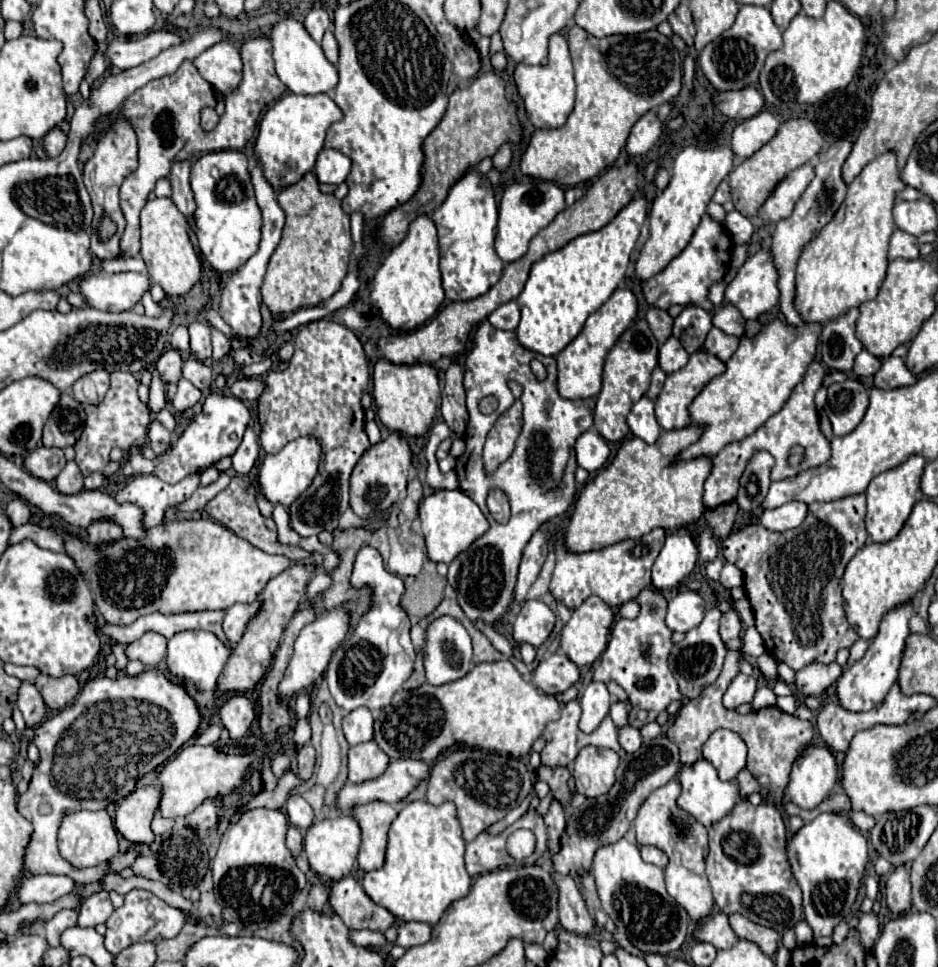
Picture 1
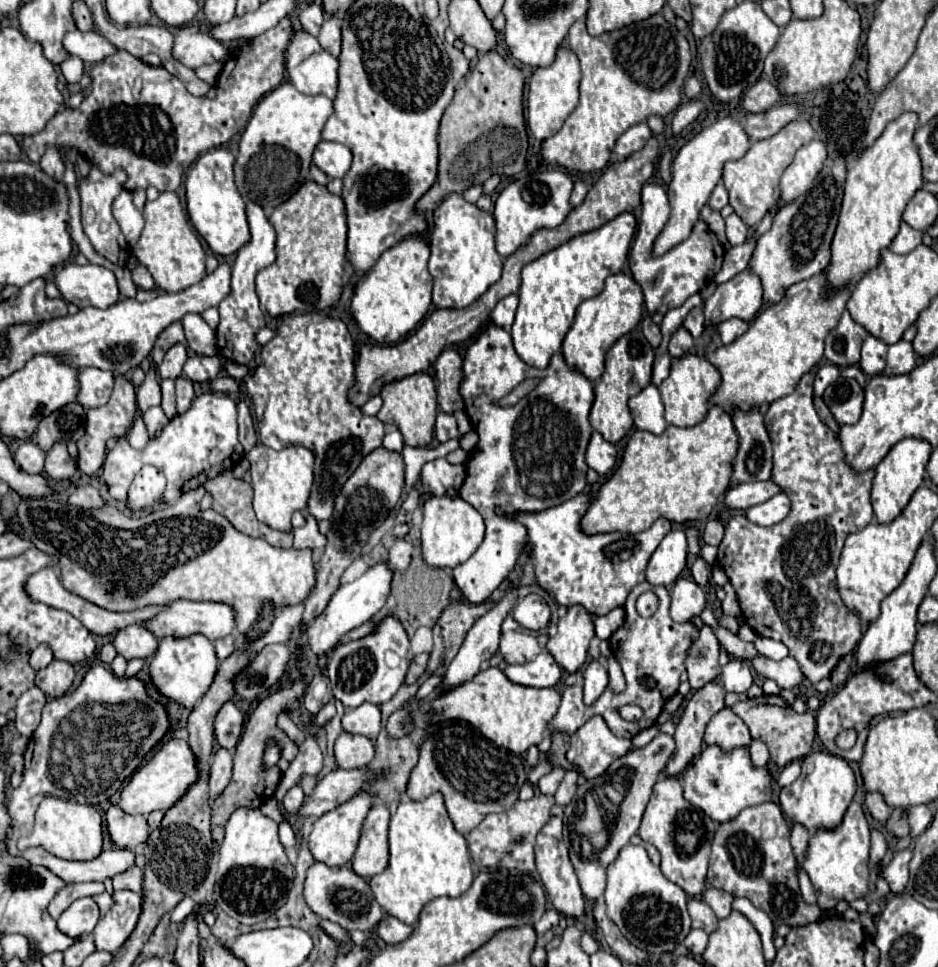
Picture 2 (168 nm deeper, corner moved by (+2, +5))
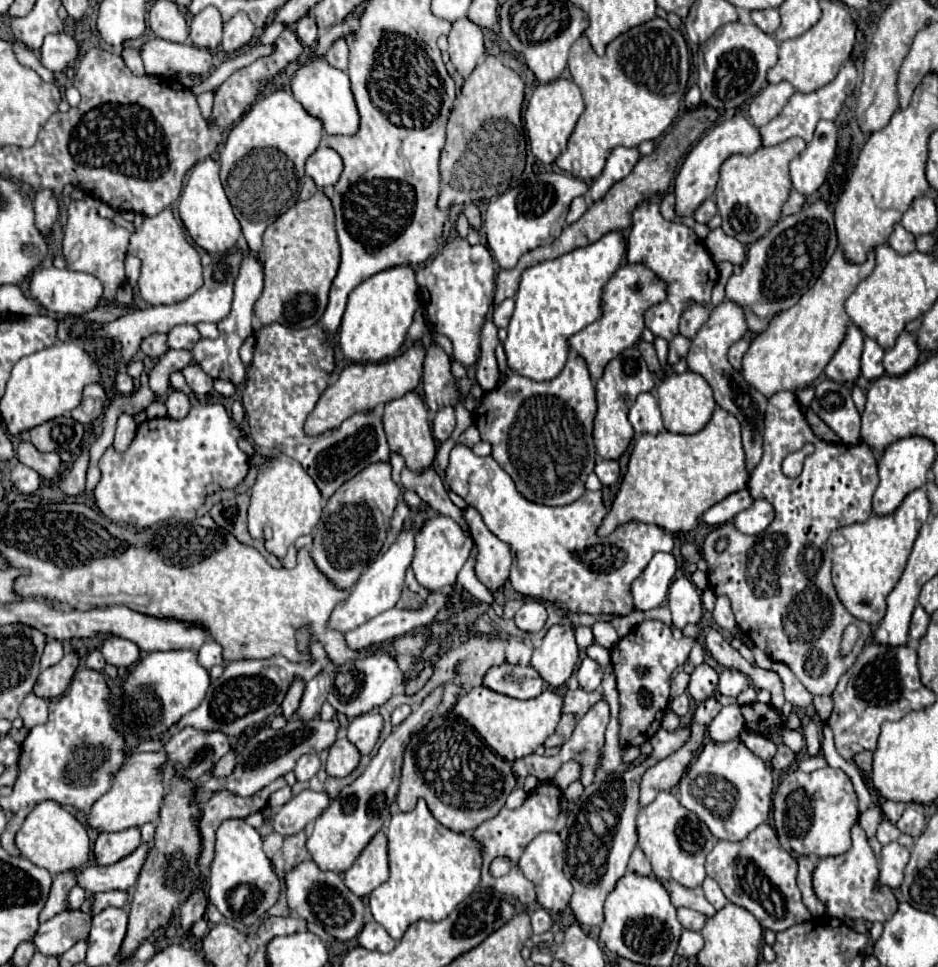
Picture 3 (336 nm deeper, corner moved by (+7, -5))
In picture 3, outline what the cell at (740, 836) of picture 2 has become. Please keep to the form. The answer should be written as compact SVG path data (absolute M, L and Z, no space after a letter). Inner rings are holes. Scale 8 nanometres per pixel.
M761 823L761 827L751 831L749 839L743 839L741 843L717 841L713 851L707 855L705 869L707 875L719 883L725 897L731 903L747 909L763 929L781 933L811 919L795 883L797 861L779 845L777 833L769 823Z

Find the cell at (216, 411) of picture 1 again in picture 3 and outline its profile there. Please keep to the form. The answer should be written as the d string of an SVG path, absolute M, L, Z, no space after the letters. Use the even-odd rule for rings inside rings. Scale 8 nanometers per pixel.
M197 403L181 421L173 421L169 417L147 419L143 425L139 425L135 439L125 453L115 453L113 447L103 453L99 461L103 477L93 491L95 505L111 521L121 525L131 523L139 529L147 529L157 521L171 517L193 519L207 495L215 493L217 489L233 489L245 479L249 471L249 457L237 447L237 439L239 427L233 423L221 403Z

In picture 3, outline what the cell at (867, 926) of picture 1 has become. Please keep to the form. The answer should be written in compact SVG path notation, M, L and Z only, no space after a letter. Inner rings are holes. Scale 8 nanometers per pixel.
M883 819L881 825L879 825L879 829L877 829L877 839L879 839L881 845L893 843L893 841L899 839L899 831L897 831L897 827L893 823L889 823L887 819Z

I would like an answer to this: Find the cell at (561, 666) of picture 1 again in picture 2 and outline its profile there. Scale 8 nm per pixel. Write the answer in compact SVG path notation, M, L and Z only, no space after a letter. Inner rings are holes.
M542 651L534 661L530 663L522 663L522 665L506 665L504 667L504 675L518 685L526 685L526 687L554 687L560 677L562 677L562 669L560 665L554 661L554 657L550 657L548 651Z

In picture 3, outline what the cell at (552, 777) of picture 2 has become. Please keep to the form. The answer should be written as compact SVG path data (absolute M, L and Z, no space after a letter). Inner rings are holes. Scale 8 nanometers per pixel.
M569 761L569 763L565 763L565 765L557 771L557 775L551 779L551 783L557 785L561 791L565 791L567 785L573 783L573 781L577 781L577 779L579 779L579 765L577 765L575 761Z

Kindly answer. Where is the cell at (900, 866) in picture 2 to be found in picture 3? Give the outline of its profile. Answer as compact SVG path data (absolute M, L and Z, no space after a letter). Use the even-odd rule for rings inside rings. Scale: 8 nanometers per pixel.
M889 843L881 851L881 867L879 867L879 887L897 889L903 883L903 869L909 861L909 849L899 843Z

